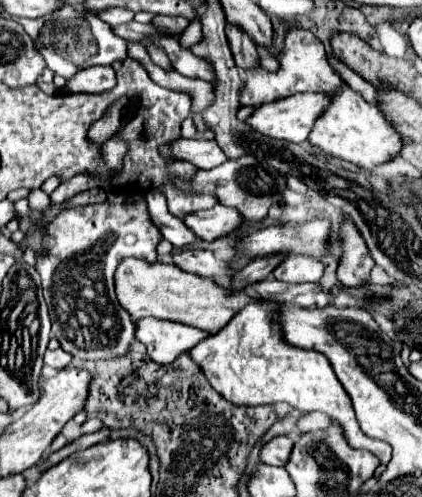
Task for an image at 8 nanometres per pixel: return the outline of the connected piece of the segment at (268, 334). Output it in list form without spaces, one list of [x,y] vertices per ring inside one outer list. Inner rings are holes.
[[[269,303],[243,307],[217,335],[199,341],[191,351],[191,359],[199,363],[209,385],[235,405],[275,405],[287,403],[297,411],[321,411],[343,427],[343,437],[355,449],[367,449],[387,465],[391,447],[385,441],[367,437],[351,411],[351,401],[343,391],[329,359],[317,351],[289,347],[281,341],[277,311]]]

